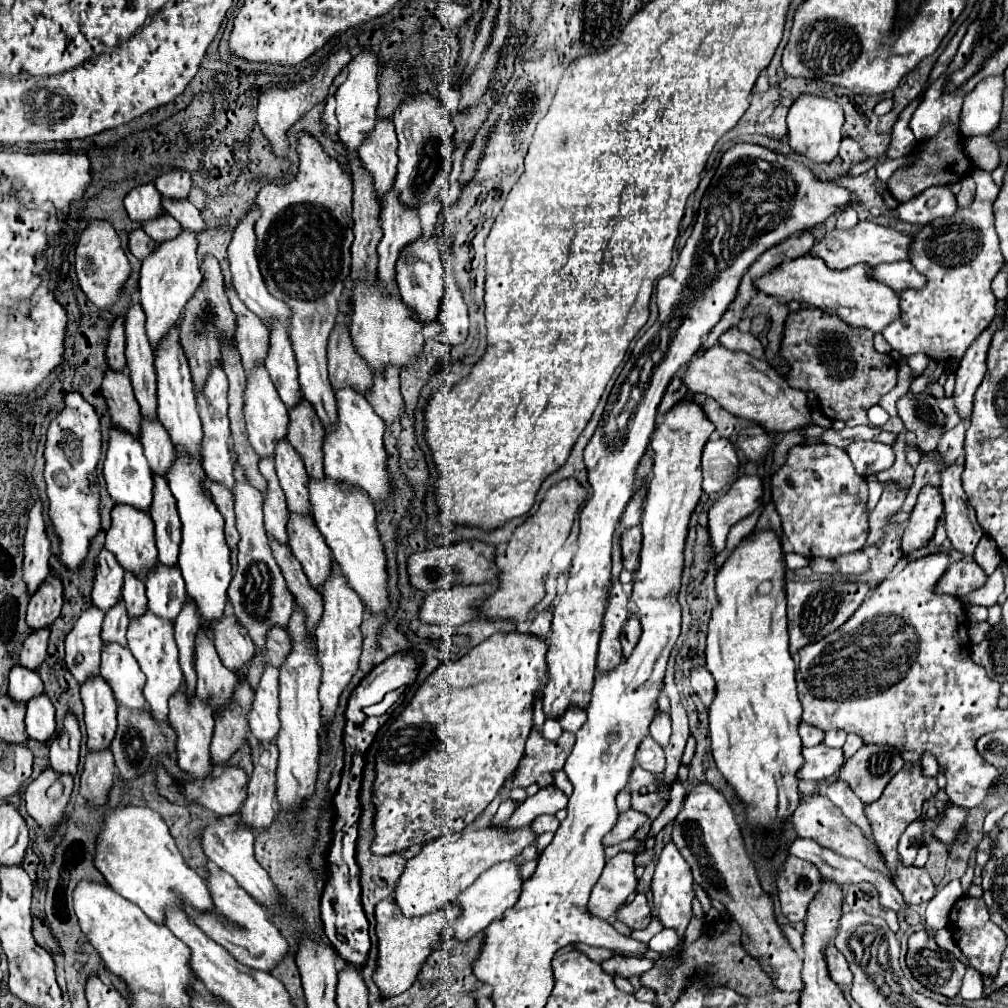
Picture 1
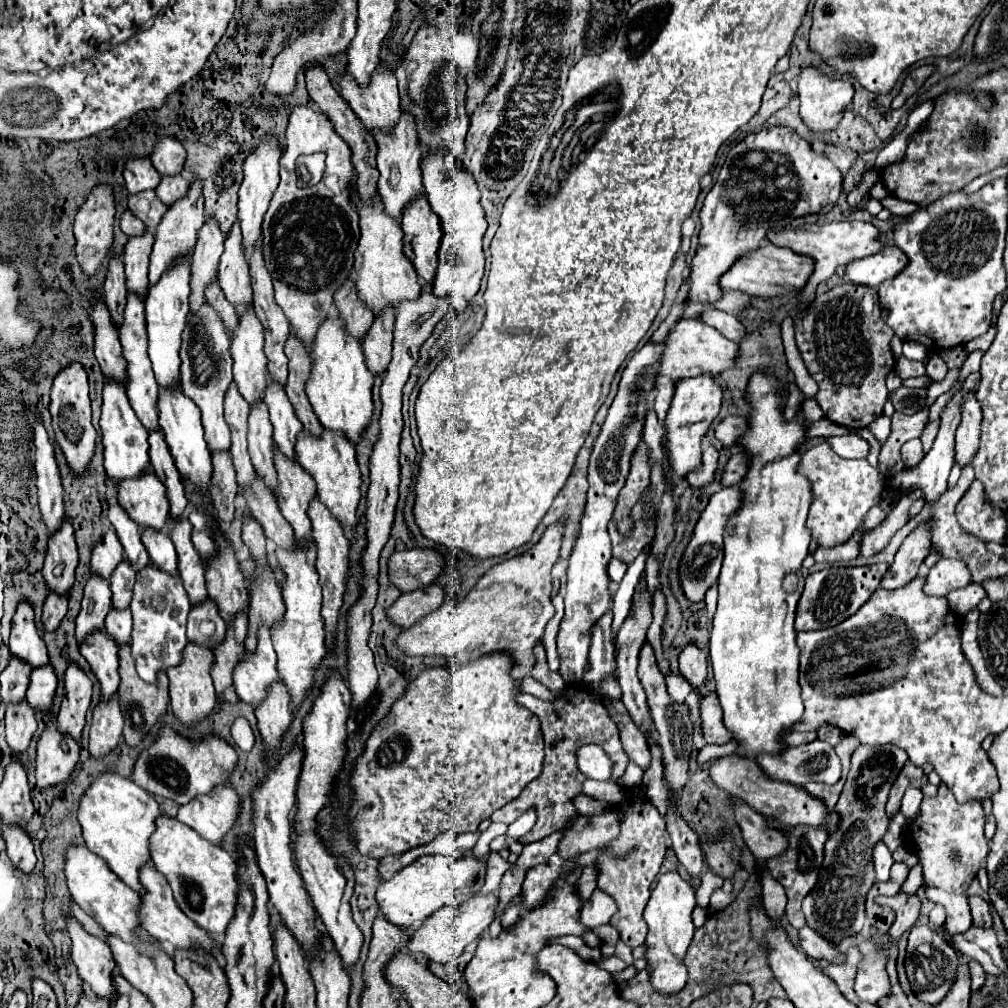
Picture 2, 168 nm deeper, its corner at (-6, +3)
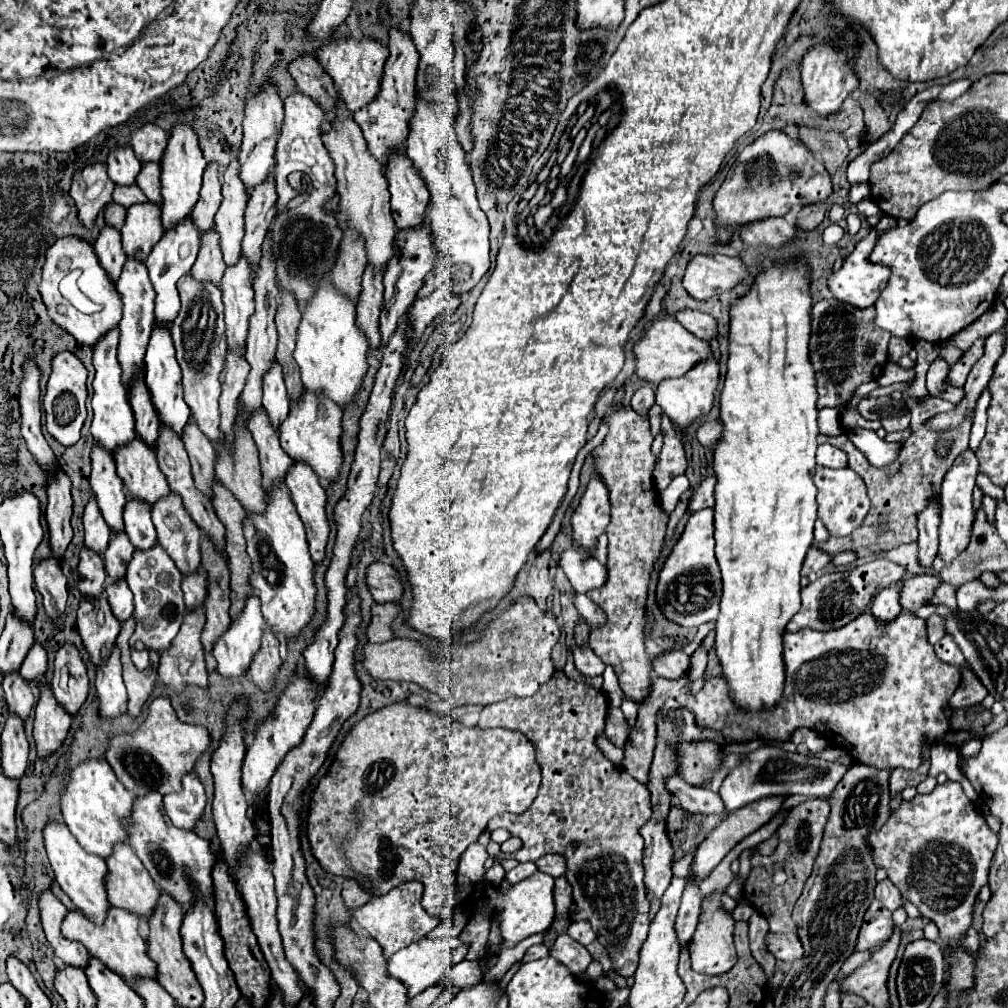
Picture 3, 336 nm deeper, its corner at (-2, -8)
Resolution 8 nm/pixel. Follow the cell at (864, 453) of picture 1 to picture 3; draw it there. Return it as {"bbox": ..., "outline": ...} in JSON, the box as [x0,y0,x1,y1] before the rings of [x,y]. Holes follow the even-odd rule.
{"bbox":[816,444,848,468],"outline":[[[832,444],[818,446],[816,462],[818,462],[818,466],[826,466],[826,468],[846,468],[846,464],[848,464],[846,452],[842,452],[840,448],[836,448]]]}

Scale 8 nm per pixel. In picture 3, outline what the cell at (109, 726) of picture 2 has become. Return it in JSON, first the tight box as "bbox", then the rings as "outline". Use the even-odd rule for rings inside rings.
{"bbox":[96,646,128,718],"outline":[[[114,646],[110,658],[96,668],[96,690],[100,698],[100,714],[104,718],[118,716],[122,712],[122,706],[126,706],[128,702],[126,686],[122,682],[122,664],[118,646]]]}

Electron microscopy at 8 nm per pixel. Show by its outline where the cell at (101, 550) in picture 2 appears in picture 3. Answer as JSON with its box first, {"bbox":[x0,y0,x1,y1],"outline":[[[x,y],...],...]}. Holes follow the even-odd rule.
{"bbox":[84,494,110,554],"outline":[[[92,494],[90,504],[84,510],[84,530],[86,530],[86,546],[96,550],[98,554],[104,554],[108,540],[110,540],[110,528],[100,516],[100,508],[96,504],[96,496]]]}

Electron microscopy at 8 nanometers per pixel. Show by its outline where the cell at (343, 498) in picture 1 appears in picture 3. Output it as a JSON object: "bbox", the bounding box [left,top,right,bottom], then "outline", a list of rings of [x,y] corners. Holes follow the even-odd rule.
{"bbox":[280,392,342,482],"outline":[[[312,392],[300,394],[300,400],[290,404],[288,418],[280,424],[280,444],[286,454],[294,460],[302,460],[314,468],[320,478],[328,478],[330,482],[338,476],[342,464],[340,452],[340,434],[342,434],[342,408],[336,408],[332,400],[324,400],[324,396],[312,396]]]}

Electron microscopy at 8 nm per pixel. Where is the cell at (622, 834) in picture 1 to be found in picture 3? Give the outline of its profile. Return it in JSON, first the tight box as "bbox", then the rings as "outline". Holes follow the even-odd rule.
{"bbox":[536,854,566,878],"outline":[[[546,854],[540,860],[536,860],[536,866],[540,872],[550,874],[552,878],[558,878],[566,872],[566,860],[560,854]]]}

